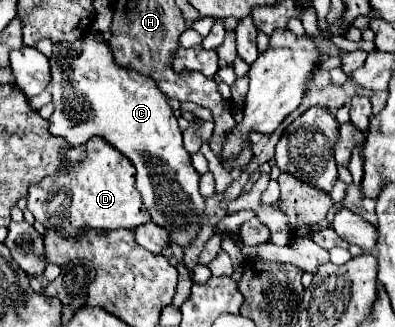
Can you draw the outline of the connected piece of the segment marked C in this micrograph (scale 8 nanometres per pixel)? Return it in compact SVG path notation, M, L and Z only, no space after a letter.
M87 33L71 43L63 41L53 45L49 63L51 63L51 95L55 105L55 111L49 119L51 133L63 137L71 147L87 143L89 137L101 137L111 147L115 147L137 169L139 193L143 197L145 207L151 213L151 219L169 231L171 243L189 247L195 235L199 233L205 199L199 193L199 175L191 165L191 155L183 147L177 117L173 115L167 97L159 91L155 81L151 77L139 75L135 69L117 65L113 61L109 45L99 41L95 33Z

